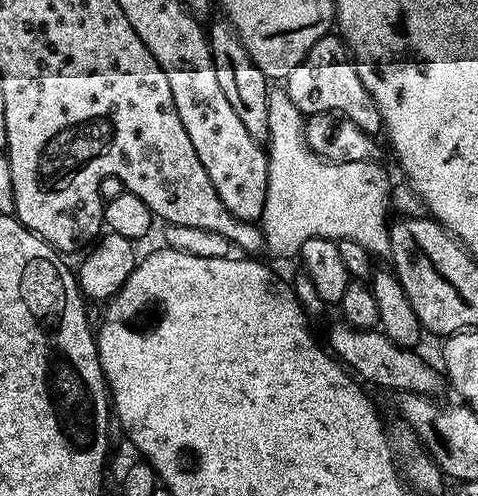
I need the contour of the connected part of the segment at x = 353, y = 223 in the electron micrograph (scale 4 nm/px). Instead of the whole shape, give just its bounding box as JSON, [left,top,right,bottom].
[259,86,391,257]

